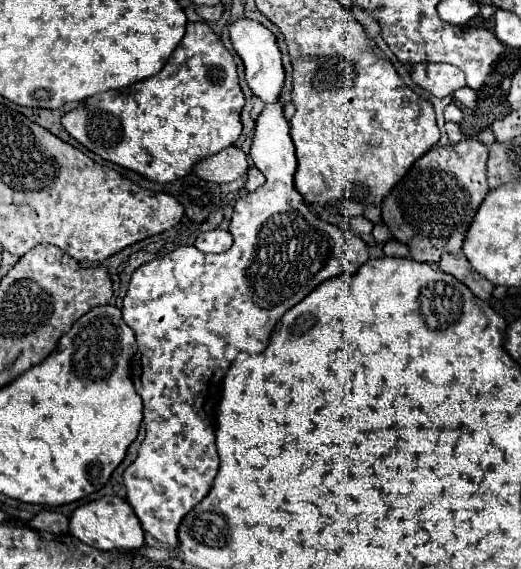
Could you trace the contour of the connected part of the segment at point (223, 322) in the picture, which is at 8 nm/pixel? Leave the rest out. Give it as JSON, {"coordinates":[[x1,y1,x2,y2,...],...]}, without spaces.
{"coordinates":[[247,16,231,22,229,32,231,44,245,64,245,80,249,88,265,102,265,110,255,120,251,158,265,174,267,182,253,194,247,194,235,202,229,224,233,246,227,252,203,254,195,246,181,246,157,260,141,264,131,276,131,284,121,308,125,324,137,334,137,352,131,360,131,378,145,406,145,440,139,446,135,462,123,472,127,502,139,516,143,530,171,548,179,546,179,522,183,522,191,508,195,508,199,500,207,496,219,468,211,418,215,416,221,400,225,372,241,352,263,352,279,318,309,292,313,292,321,282,339,274,355,274,357,268,369,258,367,246,357,234,345,232,339,226,323,222,311,214,295,188,295,148,289,136,289,122,283,118,281,104,277,104,285,70,275,34,261,22]]}

